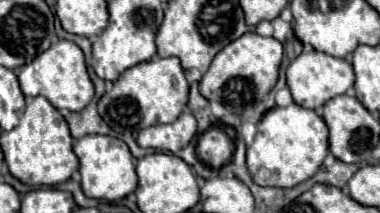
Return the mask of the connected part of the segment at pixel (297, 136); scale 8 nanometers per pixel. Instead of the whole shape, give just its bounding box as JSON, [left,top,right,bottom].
[247,103,329,187]

